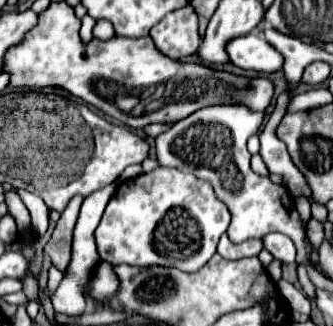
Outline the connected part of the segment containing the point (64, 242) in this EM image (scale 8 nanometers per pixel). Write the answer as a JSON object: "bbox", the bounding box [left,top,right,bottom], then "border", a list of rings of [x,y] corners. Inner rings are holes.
{"bbox":[45,197,83,275],"border":[[[73,197],[67,205],[67,209],[61,213],[61,219],[53,231],[51,241],[45,245],[45,253],[51,257],[53,265],[65,275],[67,273],[67,265],[71,261],[71,239],[73,239],[73,227],[79,215],[79,207],[81,207],[83,197]]]}

